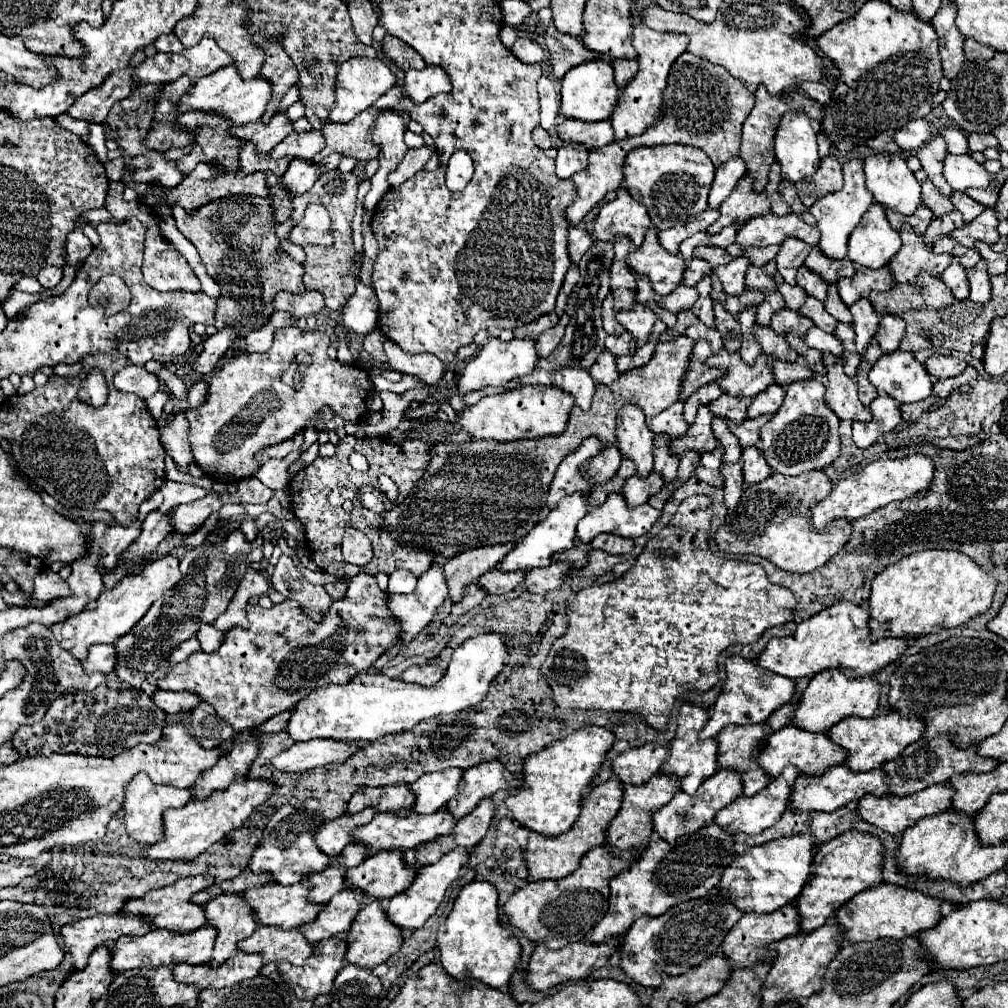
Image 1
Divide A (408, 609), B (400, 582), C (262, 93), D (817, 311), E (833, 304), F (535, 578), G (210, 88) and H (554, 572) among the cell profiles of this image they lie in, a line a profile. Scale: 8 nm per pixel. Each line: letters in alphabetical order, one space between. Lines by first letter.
A
B
C G
D
E
F H

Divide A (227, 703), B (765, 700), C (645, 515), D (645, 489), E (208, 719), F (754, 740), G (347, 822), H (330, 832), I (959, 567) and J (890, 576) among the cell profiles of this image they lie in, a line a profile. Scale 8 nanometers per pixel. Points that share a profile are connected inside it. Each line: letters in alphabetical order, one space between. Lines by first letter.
A
B
C
D
E
F
G H
I J

